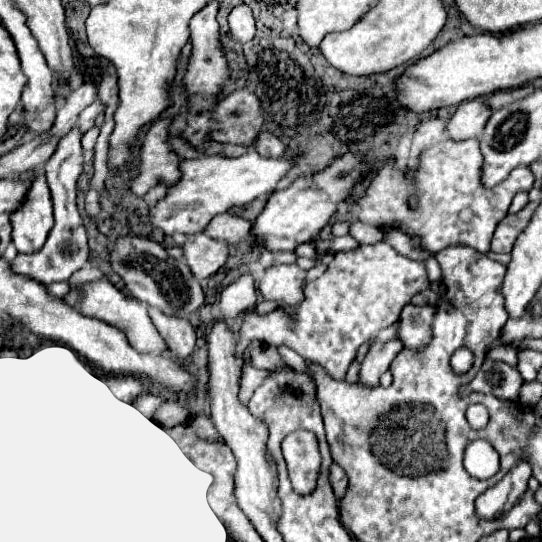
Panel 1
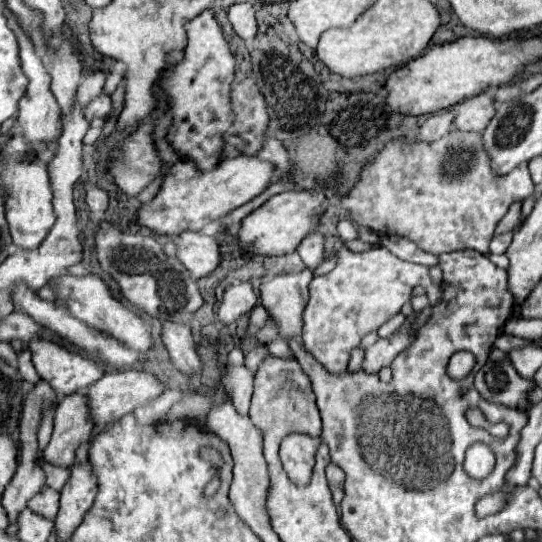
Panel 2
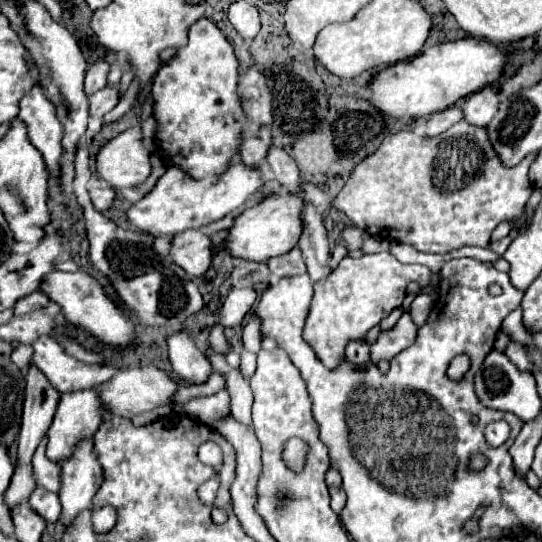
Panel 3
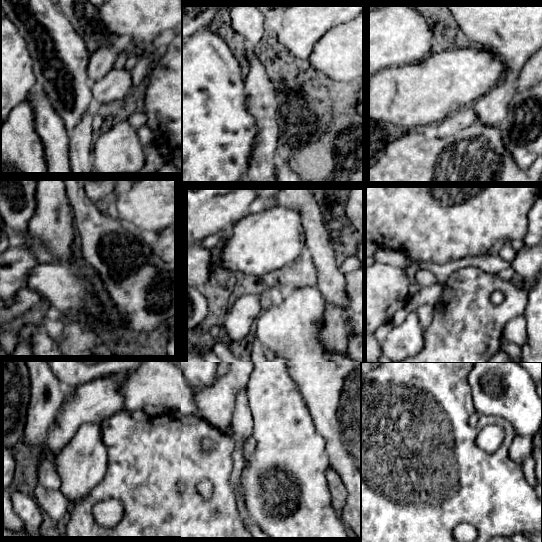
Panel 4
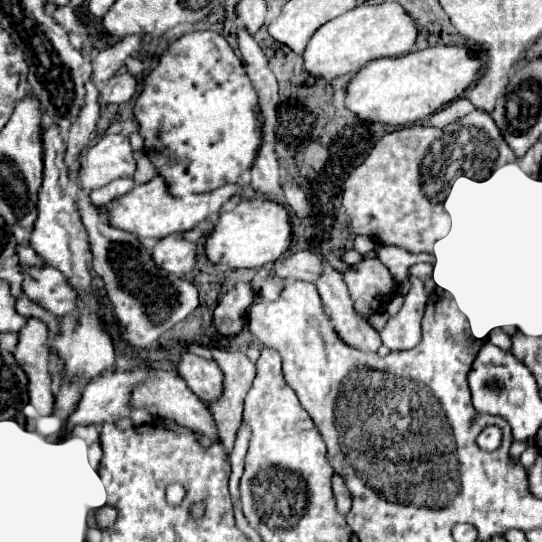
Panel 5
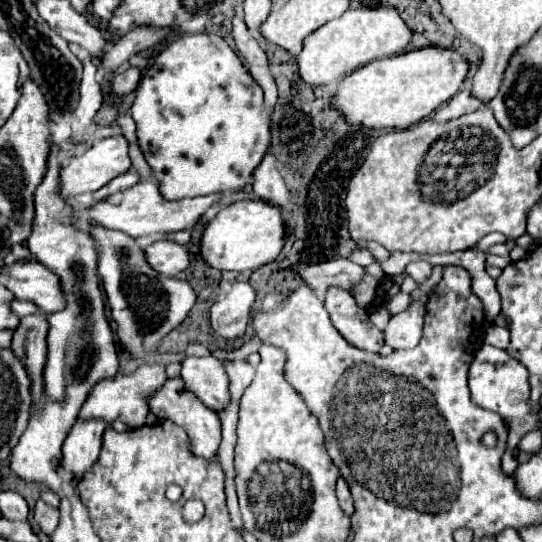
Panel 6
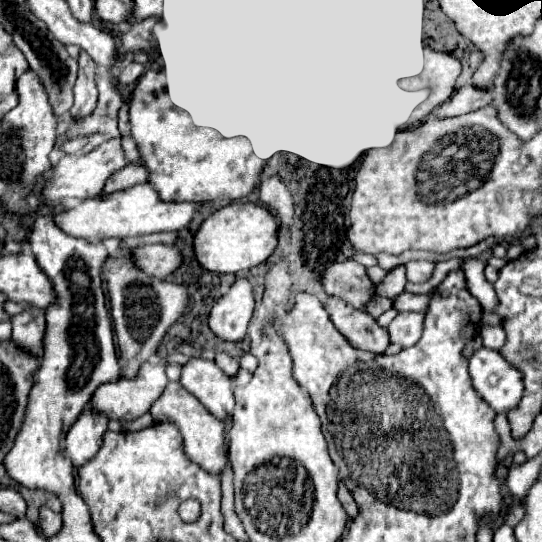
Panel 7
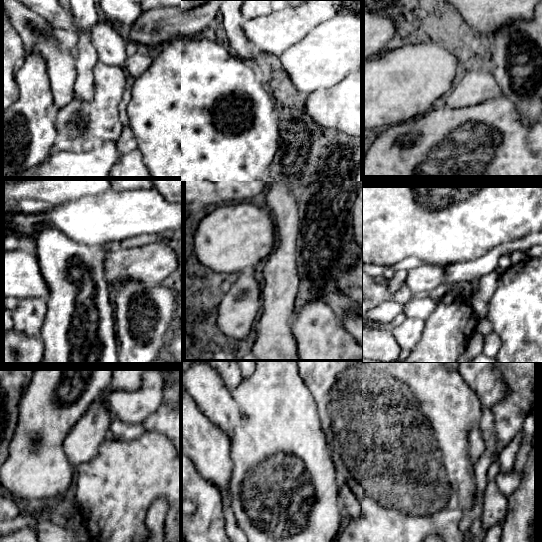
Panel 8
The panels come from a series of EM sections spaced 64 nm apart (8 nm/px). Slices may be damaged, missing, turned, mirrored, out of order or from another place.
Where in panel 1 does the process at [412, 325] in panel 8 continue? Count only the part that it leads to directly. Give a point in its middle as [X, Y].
[378, 362]

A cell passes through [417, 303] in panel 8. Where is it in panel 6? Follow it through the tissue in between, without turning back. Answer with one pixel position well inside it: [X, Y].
[401, 302]

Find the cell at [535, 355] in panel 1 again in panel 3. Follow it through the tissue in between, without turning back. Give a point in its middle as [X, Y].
[517, 353]

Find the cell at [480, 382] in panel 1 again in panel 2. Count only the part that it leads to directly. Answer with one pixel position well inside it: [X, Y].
[497, 382]

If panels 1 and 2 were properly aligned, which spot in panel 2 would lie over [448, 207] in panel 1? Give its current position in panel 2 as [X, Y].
[448, 207]

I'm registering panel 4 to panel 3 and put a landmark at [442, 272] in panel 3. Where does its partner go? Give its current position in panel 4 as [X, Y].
[447, 279]

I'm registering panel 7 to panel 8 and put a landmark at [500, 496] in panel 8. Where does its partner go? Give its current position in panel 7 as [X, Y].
[508, 495]

